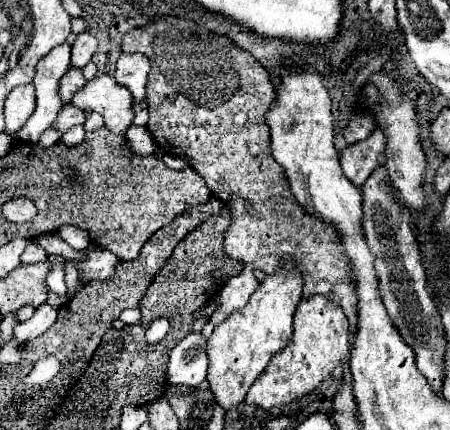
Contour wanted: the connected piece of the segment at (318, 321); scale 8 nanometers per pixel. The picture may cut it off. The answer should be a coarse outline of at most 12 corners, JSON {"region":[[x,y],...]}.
{"region":[[324,296],[300,300],[294,336],[246,394],[268,412],[320,390],[350,330]]}

